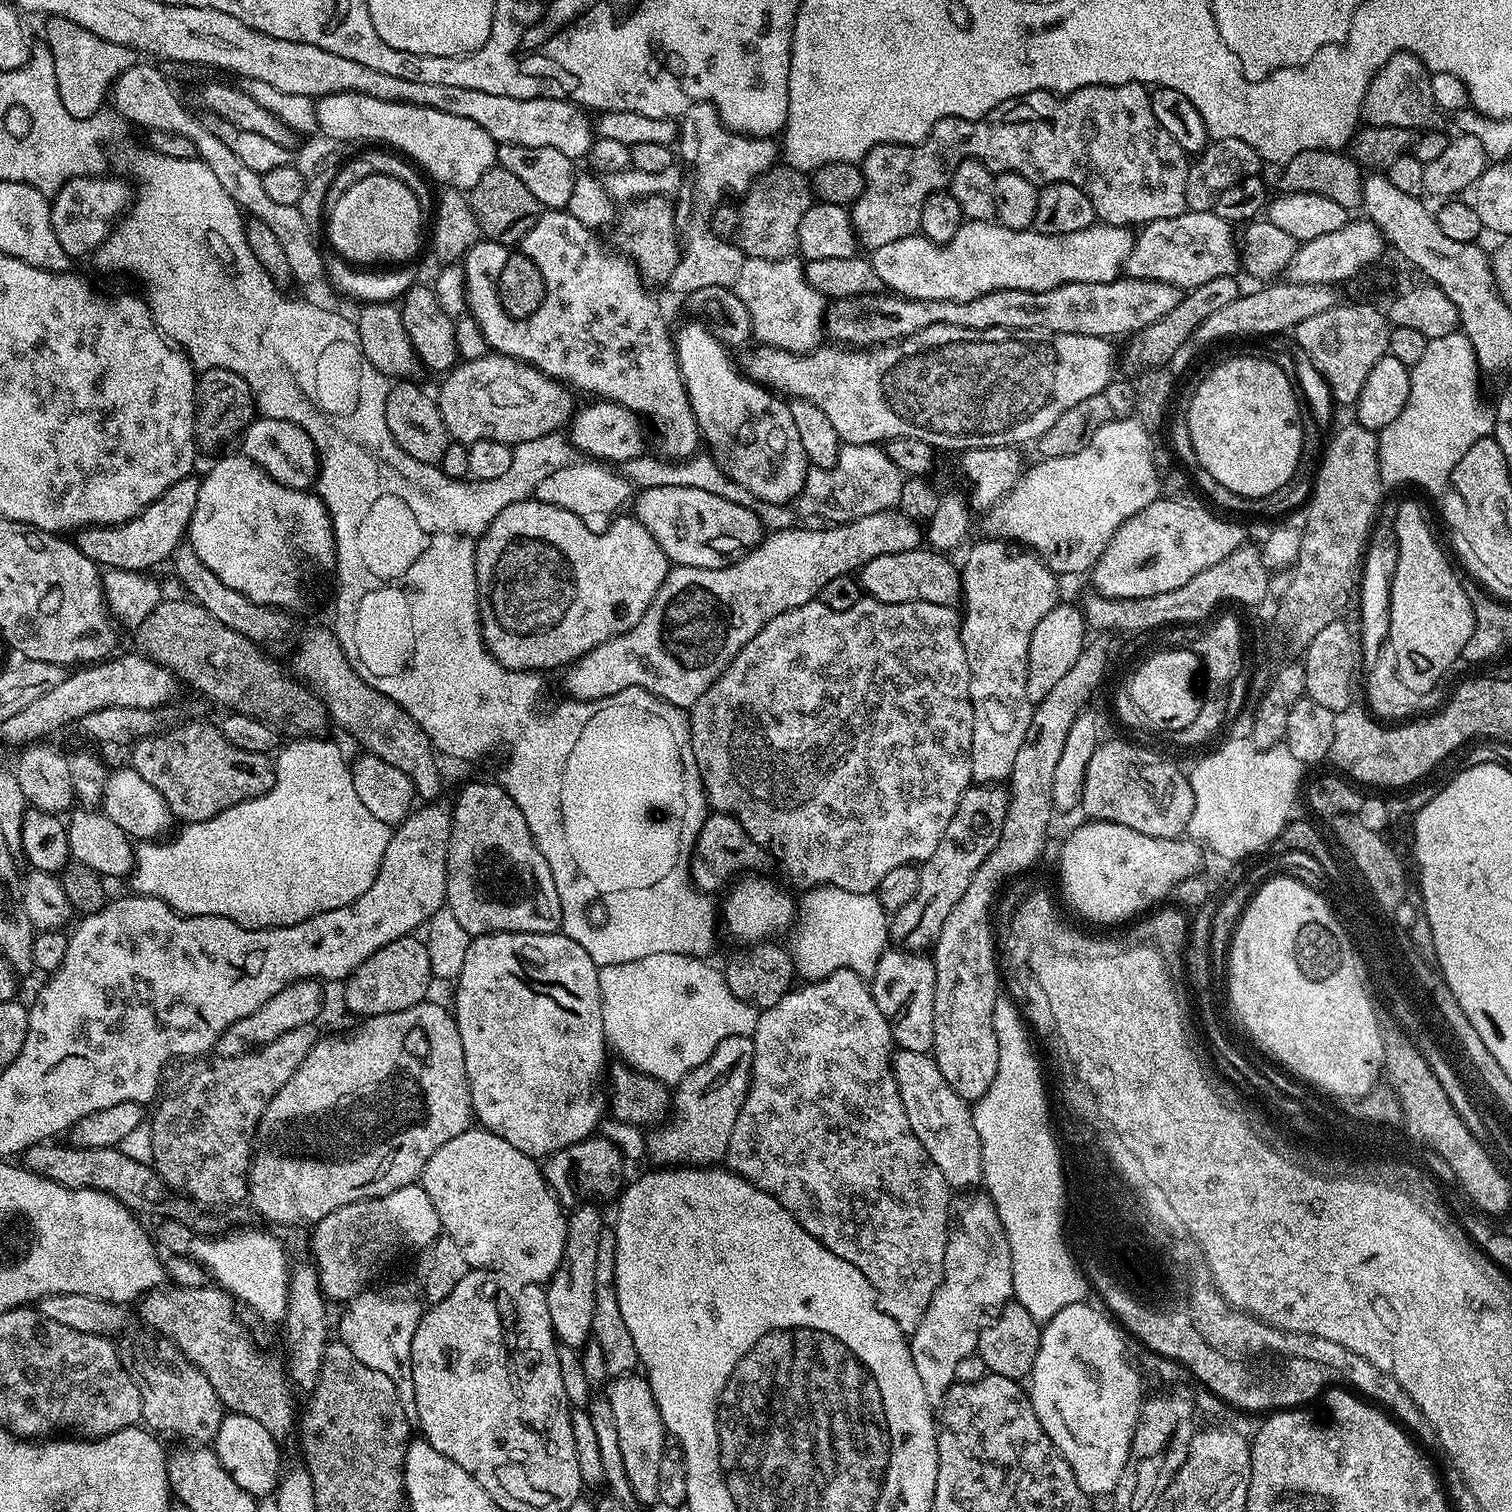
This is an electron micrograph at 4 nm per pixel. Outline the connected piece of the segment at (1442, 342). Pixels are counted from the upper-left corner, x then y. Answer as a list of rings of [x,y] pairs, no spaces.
[[[1457,330],[1441,338],[1430,339],[1421,361],[1409,369],[1410,397],[1401,414],[1389,426],[1379,429],[1379,474],[1383,487],[1398,486],[1404,482],[1416,484],[1432,494],[1443,495],[1448,488],[1450,474],[1459,459],[1474,442],[1493,433],[1495,419],[1478,397],[1482,370],[1477,362],[1472,345],[1463,331]]]

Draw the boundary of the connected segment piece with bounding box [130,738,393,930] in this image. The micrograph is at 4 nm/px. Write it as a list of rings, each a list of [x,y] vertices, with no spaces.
[[[296,738],[284,749],[281,747],[275,753],[276,781],[274,786],[266,794],[262,794],[253,800],[242,802],[238,806],[230,806],[230,810],[222,810],[214,818],[197,824],[184,824],[181,832],[177,831],[171,838],[161,839],[159,842],[144,842],[135,849],[136,862],[132,866],[130,881],[131,891],[137,896],[153,896],[162,902],[166,902],[176,912],[184,916],[221,916],[230,918],[230,922],[238,922],[243,928],[285,928],[294,926],[306,918],[310,918],[319,912],[341,908],[347,904],[355,904],[362,891],[360,876],[371,878],[378,874],[382,866],[382,858],[386,854],[386,846],[390,842],[393,829],[385,821],[374,818],[366,806],[362,806],[362,798],[354,791],[354,778],[352,768],[344,757],[344,752],[329,738]]]

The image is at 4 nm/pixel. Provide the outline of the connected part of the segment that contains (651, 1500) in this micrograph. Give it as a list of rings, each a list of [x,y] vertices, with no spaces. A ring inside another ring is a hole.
[[[640,1374],[617,1376],[607,1388],[606,1397],[614,1410],[615,1429],[618,1430],[619,1447],[622,1450],[626,1477],[630,1482],[633,1498],[637,1505],[651,1506],[657,1503],[659,1498],[658,1468],[666,1451],[666,1433],[658,1402],[654,1402],[654,1394],[648,1381]]]

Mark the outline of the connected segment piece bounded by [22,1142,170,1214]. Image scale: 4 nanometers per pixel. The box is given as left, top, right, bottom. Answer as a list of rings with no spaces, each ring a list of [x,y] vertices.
[[[45,1142],[27,1148],[22,1154],[23,1167],[67,1188],[93,1188],[110,1194],[137,1214],[143,1213],[147,1204],[164,1204],[170,1197],[170,1189],[156,1173],[155,1167],[126,1158],[119,1147],[73,1148],[67,1143],[56,1143],[60,1142]]]

